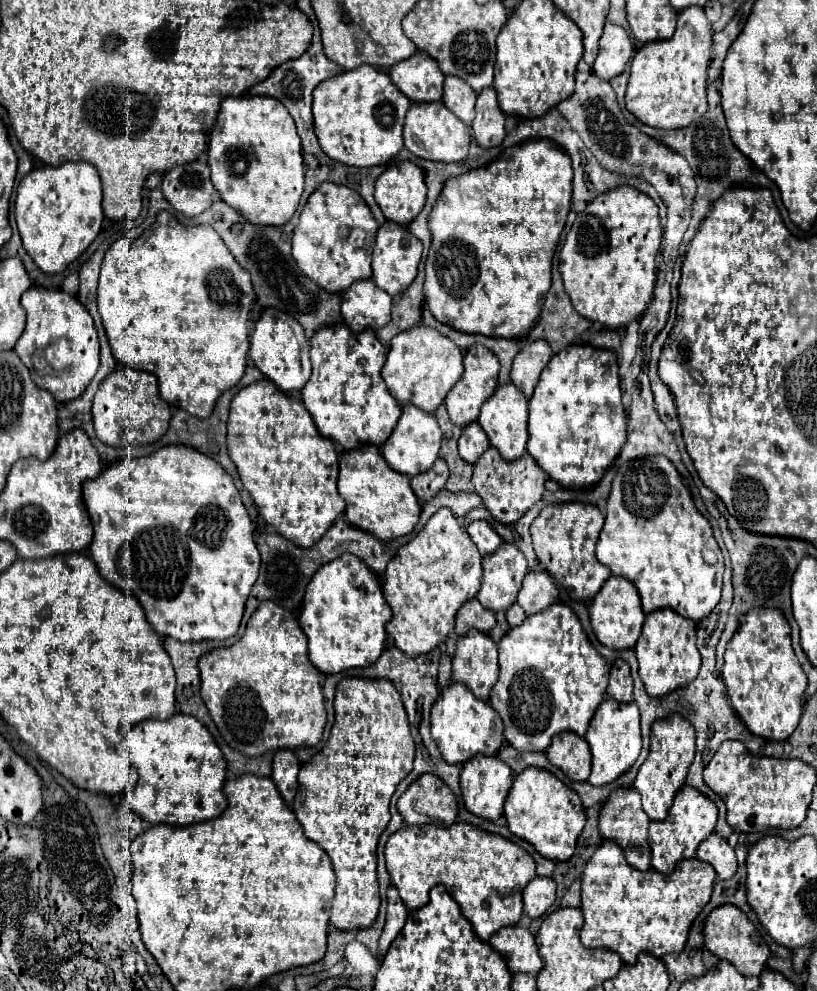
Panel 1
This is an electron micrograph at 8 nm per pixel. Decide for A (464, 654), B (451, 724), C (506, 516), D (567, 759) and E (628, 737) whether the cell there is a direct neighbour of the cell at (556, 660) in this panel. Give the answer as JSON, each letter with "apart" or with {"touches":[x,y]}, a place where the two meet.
{"A":{"touches":[498,671]},"B":{"touches":[501,719]},"C":"apart","D":{"touches":[562,732]},"E":{"touches":[593,715]}}

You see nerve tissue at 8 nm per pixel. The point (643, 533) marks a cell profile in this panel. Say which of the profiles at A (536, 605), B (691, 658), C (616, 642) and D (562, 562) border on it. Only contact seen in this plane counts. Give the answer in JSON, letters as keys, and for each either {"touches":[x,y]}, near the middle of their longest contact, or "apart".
{"A":"apart","B":{"touches":[673,611]},"C":{"touches":[633,586]},"D":{"touches":[597,541]}}

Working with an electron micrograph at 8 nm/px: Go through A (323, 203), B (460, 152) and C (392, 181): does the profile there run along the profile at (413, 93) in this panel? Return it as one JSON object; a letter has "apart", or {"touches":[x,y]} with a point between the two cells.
{"A":"apart","B":{"touches":[426,102]},"C":"apart"}

